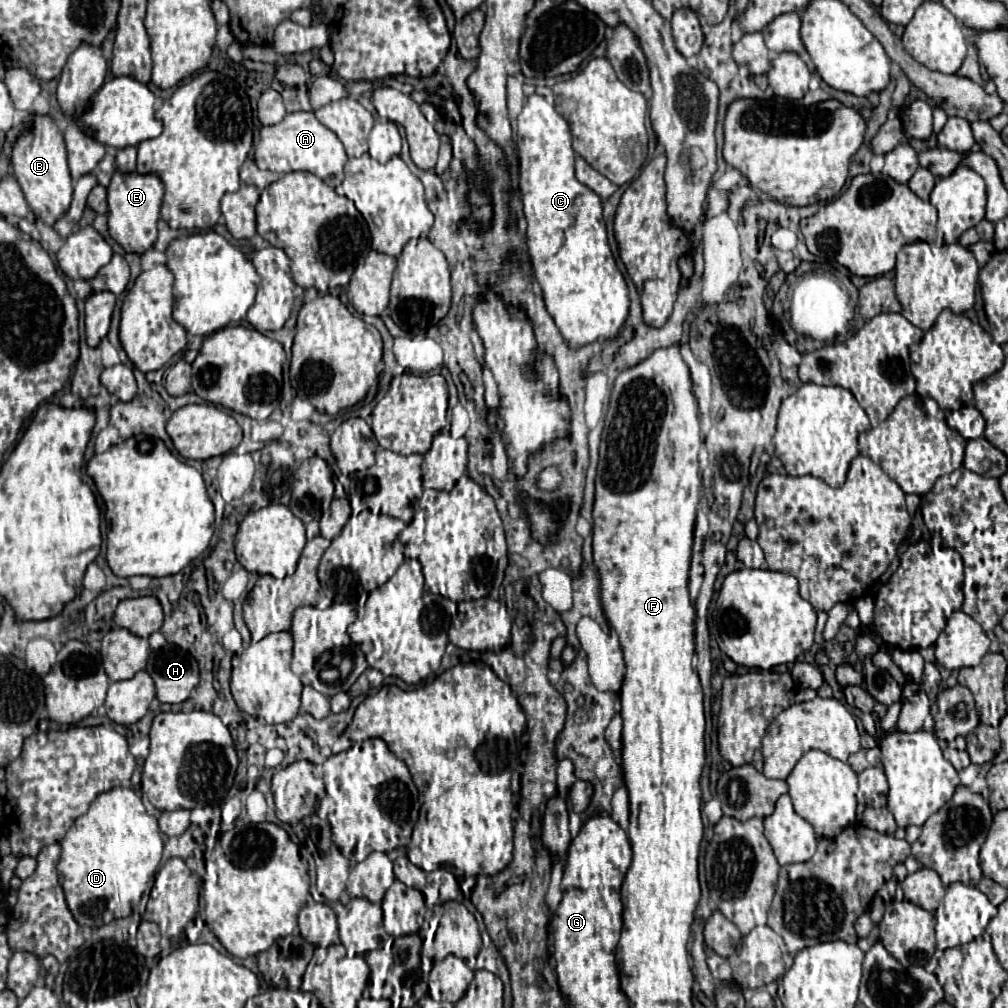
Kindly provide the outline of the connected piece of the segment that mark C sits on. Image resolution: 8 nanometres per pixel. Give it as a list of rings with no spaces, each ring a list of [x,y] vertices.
[[[532,94],[526,98],[524,110],[518,116],[518,162],[520,162],[520,200],[528,222],[526,246],[532,258],[534,276],[542,288],[546,310],[554,318],[562,336],[570,346],[590,344],[602,338],[614,338],[628,316],[628,286],[616,260],[610,252],[606,238],[606,224],[602,220],[602,202],[598,194],[580,184],[574,176],[576,154],[572,150],[570,126],[556,112],[554,104],[548,104],[544,96]]]

